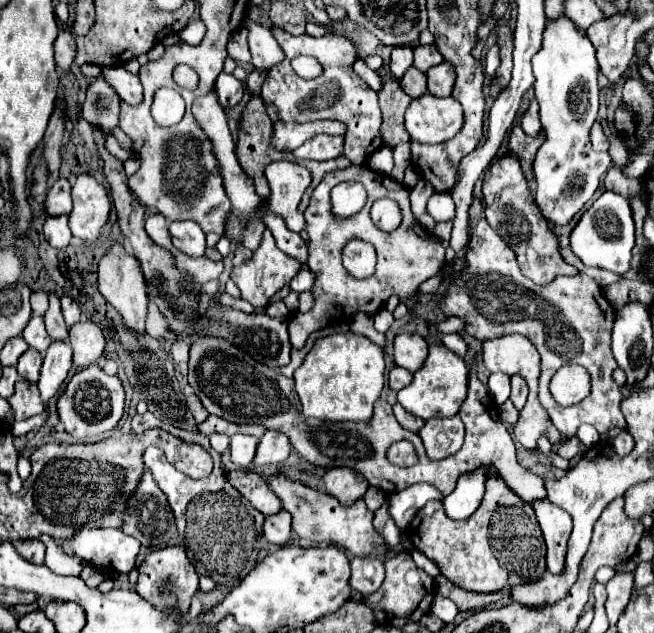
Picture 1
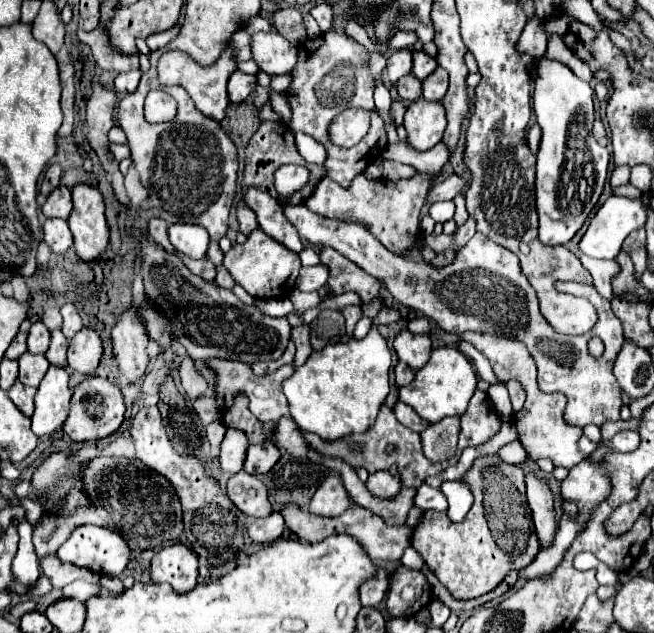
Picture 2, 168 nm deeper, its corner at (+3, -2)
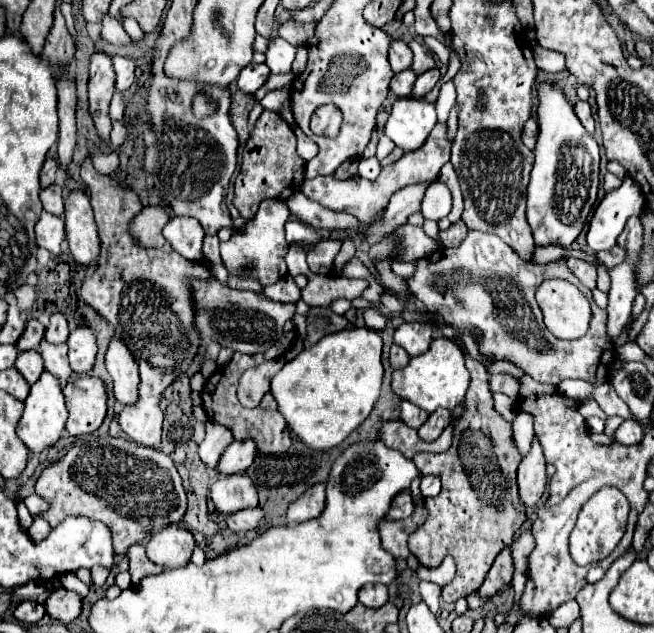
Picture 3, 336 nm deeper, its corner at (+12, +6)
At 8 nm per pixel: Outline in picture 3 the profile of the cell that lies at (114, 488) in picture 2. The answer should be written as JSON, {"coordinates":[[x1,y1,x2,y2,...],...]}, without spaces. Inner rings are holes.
{"coordinates":[[96,437,90,439,88,445,74,445,64,459,44,469,36,483,36,493,50,503,50,509,42,513,42,517,52,527,60,525,70,515,82,515,108,525,108,529,112,531,112,547,116,555,124,555,132,543,142,543,158,529,170,523,180,523,186,513,186,493,174,461,158,449,114,437]]}

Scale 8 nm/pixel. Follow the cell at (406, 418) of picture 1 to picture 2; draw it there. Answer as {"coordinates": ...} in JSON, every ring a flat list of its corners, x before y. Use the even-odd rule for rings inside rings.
{"coordinates":[[397,401,395,403,395,407,393,407,393,413,395,413,395,417,397,417,397,421,399,423,403,423,405,427,409,427,411,431,417,431,417,433,421,433,421,431,425,431,427,427,429,427,429,423,427,421,423,421,409,405,405,405,405,403,401,403,401,401]]}

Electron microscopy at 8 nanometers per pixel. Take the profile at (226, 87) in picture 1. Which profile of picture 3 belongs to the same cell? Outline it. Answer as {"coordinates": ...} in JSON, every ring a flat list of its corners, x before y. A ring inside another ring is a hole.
{"coordinates":[[250,63,238,75,238,87,244,93,256,93,268,81,268,77,270,77,270,73,268,73,268,67,266,65]]}

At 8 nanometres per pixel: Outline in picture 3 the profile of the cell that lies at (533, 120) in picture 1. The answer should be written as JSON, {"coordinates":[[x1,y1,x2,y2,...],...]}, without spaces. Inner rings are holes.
{"coordinates":[[530,117,524,125,524,131,522,131,522,141,528,149,534,149,536,145,536,139,538,139,538,121,536,117]]}

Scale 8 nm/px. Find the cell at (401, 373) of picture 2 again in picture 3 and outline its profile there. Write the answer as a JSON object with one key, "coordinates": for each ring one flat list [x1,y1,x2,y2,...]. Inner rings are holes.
{"coordinates":[[392,345,392,351,390,351,390,363,392,363,392,369,404,369,410,361,410,355,398,347,398,345]]}

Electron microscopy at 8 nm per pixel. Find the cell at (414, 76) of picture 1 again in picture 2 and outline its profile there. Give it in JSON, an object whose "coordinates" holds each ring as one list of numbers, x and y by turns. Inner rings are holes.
{"coordinates":[[413,73,401,77,401,81,397,83,397,91,399,91,399,97,403,101,417,101,421,97,421,81,417,77,413,77]]}

